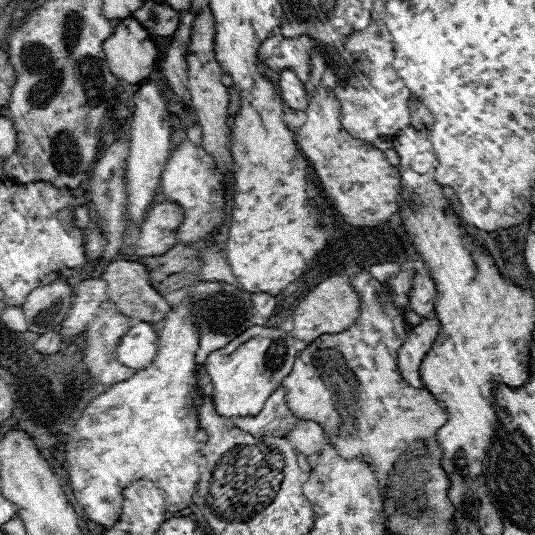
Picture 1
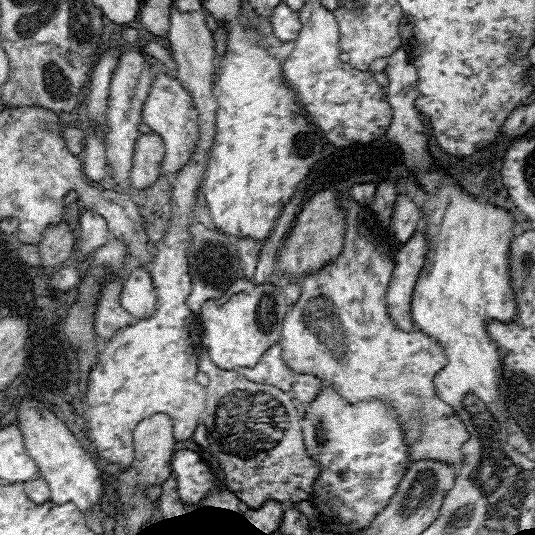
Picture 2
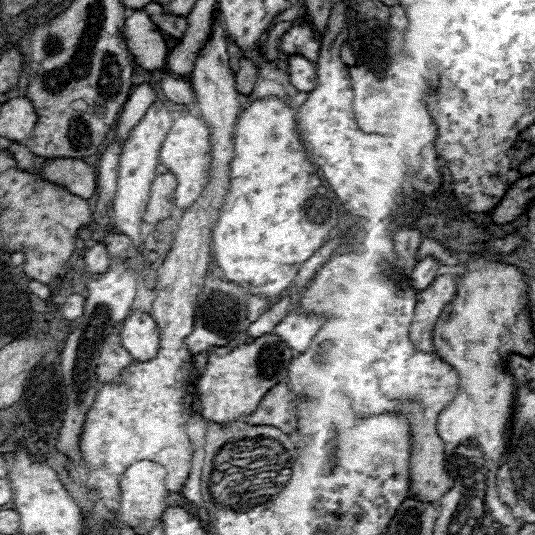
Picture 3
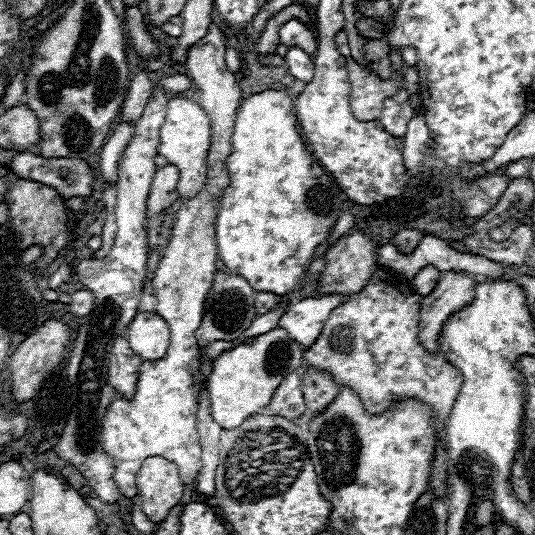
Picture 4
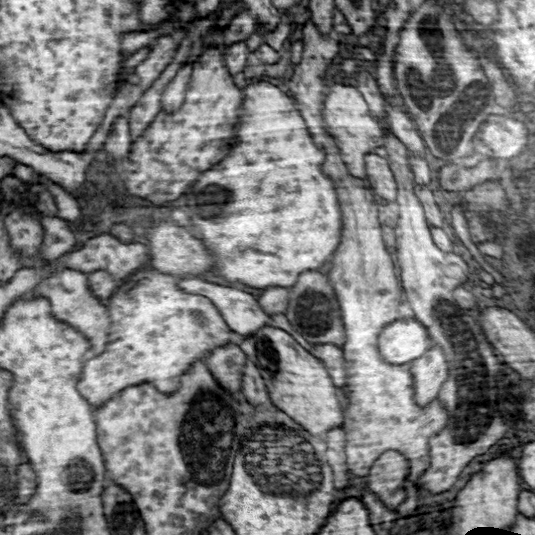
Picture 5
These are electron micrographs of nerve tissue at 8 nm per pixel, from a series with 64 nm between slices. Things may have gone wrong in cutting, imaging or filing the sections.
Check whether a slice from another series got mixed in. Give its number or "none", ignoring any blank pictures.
none

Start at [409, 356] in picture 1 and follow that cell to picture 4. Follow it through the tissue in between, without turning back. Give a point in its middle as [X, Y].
[457, 289]

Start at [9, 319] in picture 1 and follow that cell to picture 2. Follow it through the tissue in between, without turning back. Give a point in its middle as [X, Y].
[31, 255]

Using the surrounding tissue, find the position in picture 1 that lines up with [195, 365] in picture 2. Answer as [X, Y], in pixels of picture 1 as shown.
[194, 422]

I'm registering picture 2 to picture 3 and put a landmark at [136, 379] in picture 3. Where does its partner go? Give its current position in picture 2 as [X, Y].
[140, 338]

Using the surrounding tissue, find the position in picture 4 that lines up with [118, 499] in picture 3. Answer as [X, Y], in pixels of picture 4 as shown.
[133, 497]

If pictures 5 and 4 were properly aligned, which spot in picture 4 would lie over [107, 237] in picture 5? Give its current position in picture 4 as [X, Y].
[420, 237]

